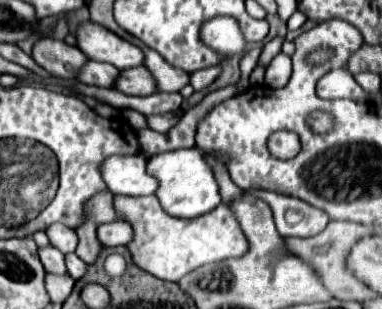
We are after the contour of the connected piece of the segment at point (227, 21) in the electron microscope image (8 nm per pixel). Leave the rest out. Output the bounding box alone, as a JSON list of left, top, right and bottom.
[201,16,249,60]

